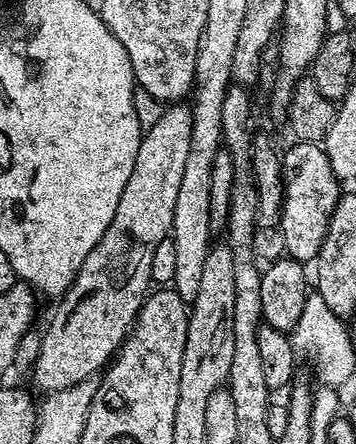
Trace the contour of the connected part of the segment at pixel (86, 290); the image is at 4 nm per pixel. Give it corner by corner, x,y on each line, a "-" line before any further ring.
173,104
162,110
165,111
150,126
148,123
147,129
142,133
139,152
135,152
135,168
131,172
131,180
127,180
127,188
123,188
119,208
115,208
115,216
111,216
107,232
103,232
99,244
95,244
91,252
87,252
87,260
83,260
75,280
54,305
58,306
49,318
49,327
45,334
40,335
41,347
32,364
31,373
34,384
41,392
65,390
104,371
121,349
125,335
133,329
133,322
137,319
141,305
150,293
153,282
151,256
155,256
155,248
159,248
161,241
170,237
173,228
175,199
179,197
183,168
187,165
187,156
191,150
193,123
193,111
188,105

